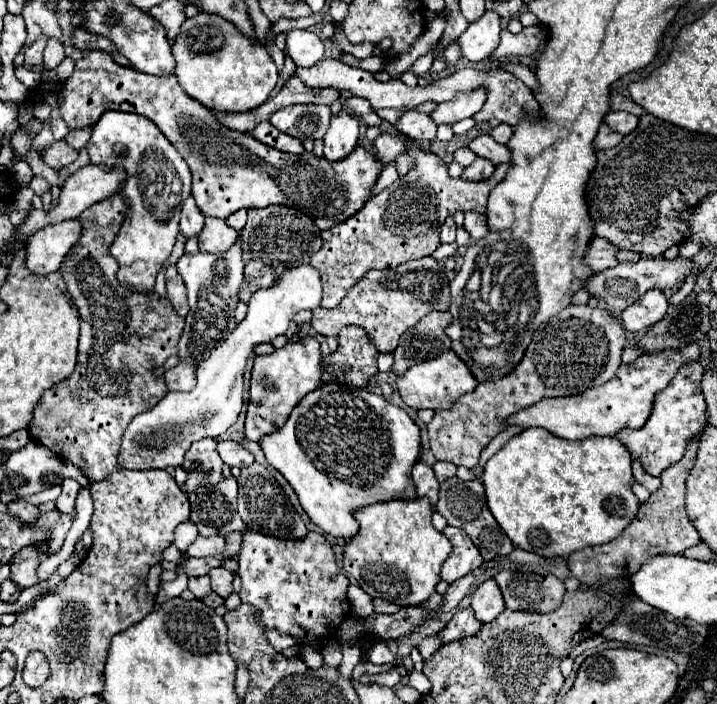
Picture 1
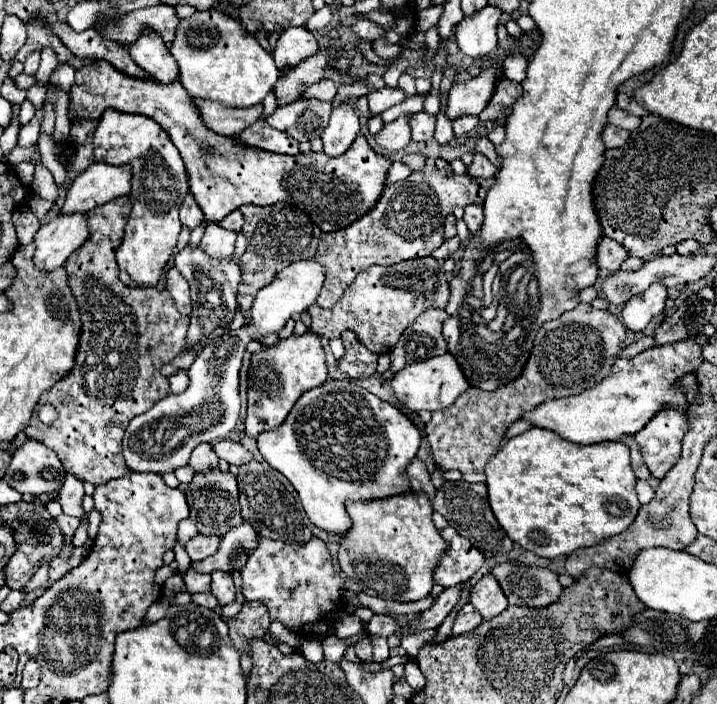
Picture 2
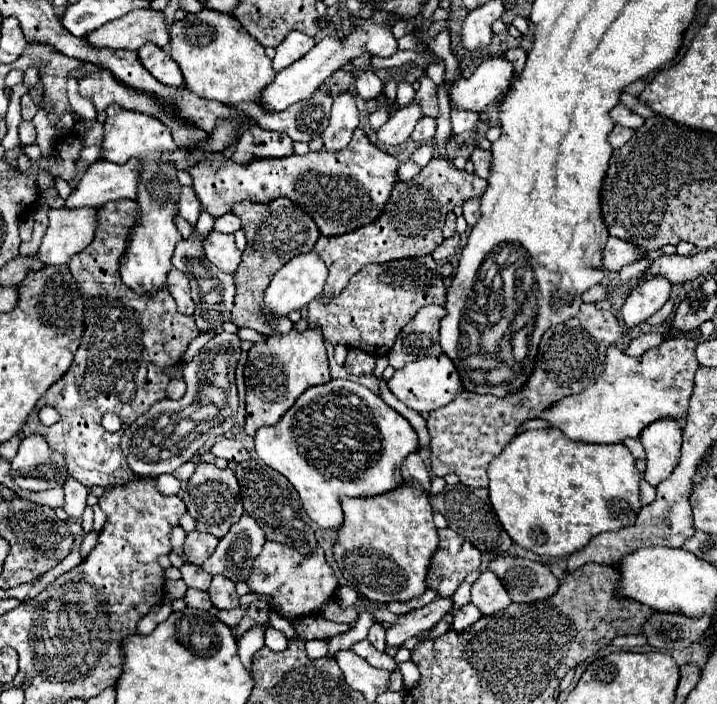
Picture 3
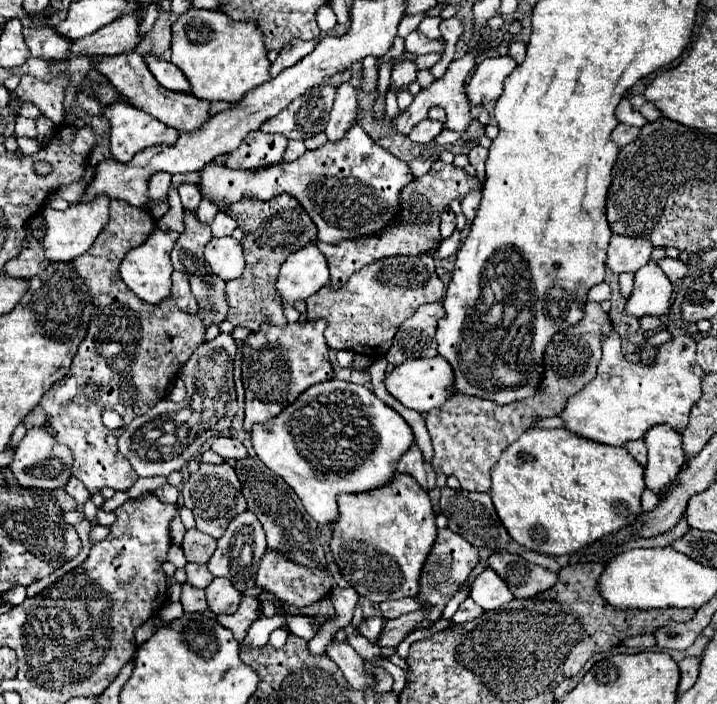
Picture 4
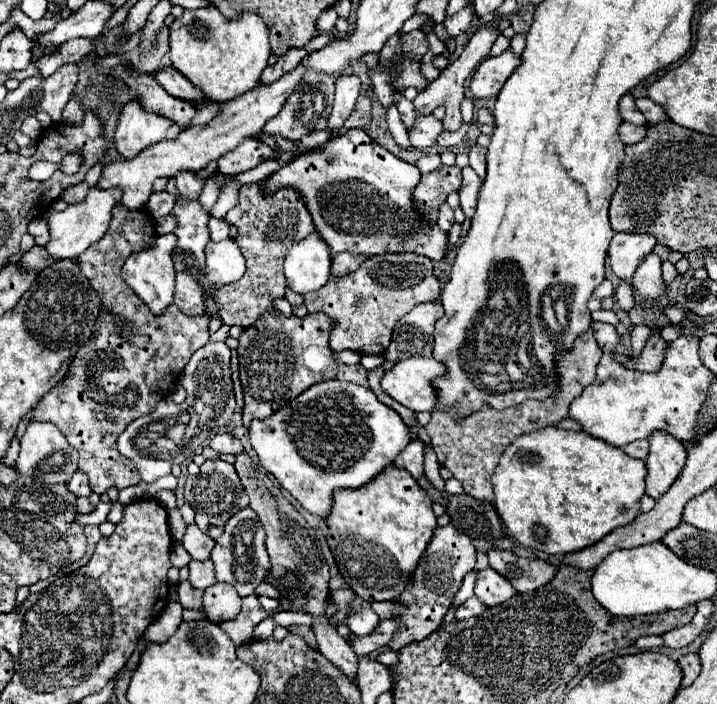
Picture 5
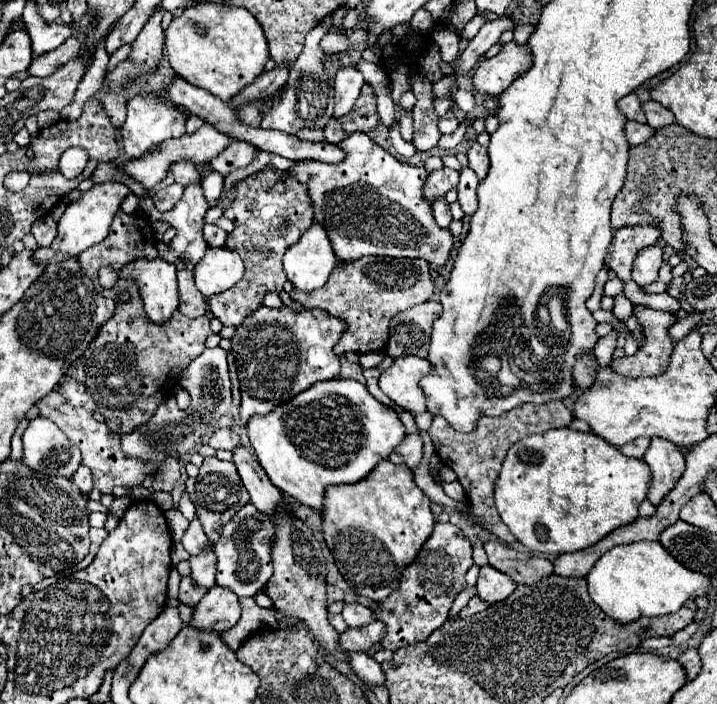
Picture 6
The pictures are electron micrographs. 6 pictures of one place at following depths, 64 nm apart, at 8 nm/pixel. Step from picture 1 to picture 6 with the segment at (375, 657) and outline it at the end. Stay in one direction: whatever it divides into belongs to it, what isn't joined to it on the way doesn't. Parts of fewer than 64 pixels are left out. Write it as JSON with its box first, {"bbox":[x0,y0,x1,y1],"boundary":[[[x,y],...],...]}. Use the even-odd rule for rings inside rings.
{"bbox":[342,602,374,628],"boundary":[[[352,602],[352,604],[346,604],[344,610],[342,610],[342,616],[346,620],[346,624],[350,628],[358,628],[358,626],[364,626],[364,624],[370,624],[374,620],[374,612],[358,602]]]}

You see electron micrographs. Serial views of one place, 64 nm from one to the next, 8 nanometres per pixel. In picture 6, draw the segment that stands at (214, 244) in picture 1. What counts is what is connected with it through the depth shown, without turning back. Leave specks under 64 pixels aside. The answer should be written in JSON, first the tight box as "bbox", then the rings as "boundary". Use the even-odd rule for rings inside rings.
{"bbox":[194,248,244,298],"boundary":[[[208,248],[204,258],[194,268],[196,288],[204,298],[210,298],[214,294],[232,288],[238,280],[242,280],[242,276],[244,276],[244,264],[240,262],[240,256],[236,256],[236,252],[228,252],[228,248]]]}

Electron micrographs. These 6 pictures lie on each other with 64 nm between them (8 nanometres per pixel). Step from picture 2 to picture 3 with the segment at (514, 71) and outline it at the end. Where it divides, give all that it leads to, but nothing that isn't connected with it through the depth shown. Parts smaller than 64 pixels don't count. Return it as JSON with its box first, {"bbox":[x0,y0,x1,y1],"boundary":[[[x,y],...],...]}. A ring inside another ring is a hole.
{"bbox":[506,48,526,76],"boundary":[[[510,48],[506,54],[506,60],[510,60],[514,64],[514,76],[522,70],[522,66],[526,64],[526,50],[524,48]]]}

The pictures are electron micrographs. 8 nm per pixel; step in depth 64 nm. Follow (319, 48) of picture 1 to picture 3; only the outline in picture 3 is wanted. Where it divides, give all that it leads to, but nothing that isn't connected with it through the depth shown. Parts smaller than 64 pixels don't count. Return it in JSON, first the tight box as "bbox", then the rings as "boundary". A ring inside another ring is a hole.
{"bbox":[274,32,314,72],"boundary":[[[290,32],[284,42],[276,48],[276,56],[274,56],[274,72],[284,70],[286,66],[294,64],[296,60],[300,60],[304,54],[308,54],[314,48],[314,38],[304,36],[302,32]]]}

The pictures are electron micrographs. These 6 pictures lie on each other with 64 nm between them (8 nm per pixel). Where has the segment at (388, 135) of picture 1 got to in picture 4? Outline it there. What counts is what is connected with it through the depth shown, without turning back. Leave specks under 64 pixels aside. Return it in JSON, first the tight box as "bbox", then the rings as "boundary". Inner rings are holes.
{"bbox":[394,40,490,134],"boundary":[[[482,40],[482,42],[478,42],[470,52],[466,52],[462,58],[458,58],[458,60],[454,60],[450,66],[448,66],[448,70],[446,70],[446,74],[442,76],[442,78],[438,78],[438,80],[434,80],[428,88],[424,88],[424,90],[420,90],[416,96],[414,96],[414,102],[412,102],[412,106],[406,110],[406,112],[402,112],[398,118],[396,118],[396,122],[394,122],[394,132],[398,132],[398,134],[408,134],[420,120],[424,120],[426,116],[428,116],[428,112],[430,112],[430,108],[434,108],[434,106],[440,106],[440,108],[444,108],[446,110],[446,128],[448,130],[456,130],[456,132],[464,132],[466,128],[468,128],[468,124],[470,124],[470,120],[472,120],[472,114],[470,114],[470,104],[468,104],[468,98],[464,96],[464,84],[466,84],[466,78],[470,76],[470,72],[474,70],[474,64],[476,64],[476,58],[478,58],[478,54],[482,54],[482,52],[486,52],[490,48],[490,42],[488,40]]]}

